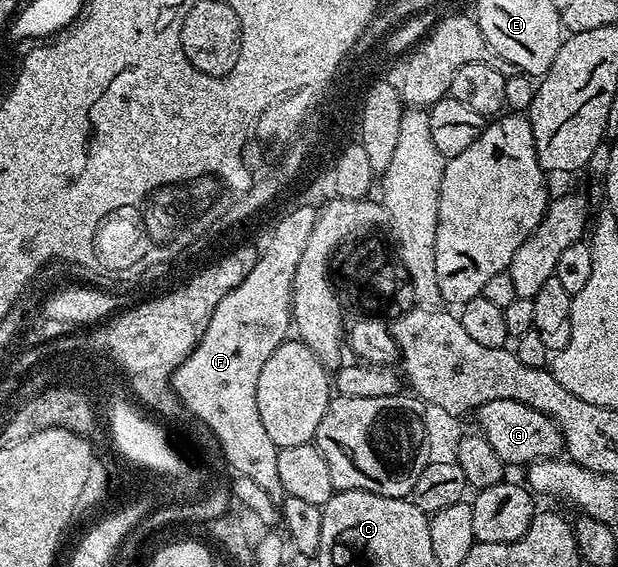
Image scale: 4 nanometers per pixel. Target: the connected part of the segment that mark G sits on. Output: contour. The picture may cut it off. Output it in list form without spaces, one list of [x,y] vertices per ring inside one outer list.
[[[503,399],[502,401],[486,401],[486,405],[478,408],[480,415],[479,430],[490,441],[494,453],[505,465],[535,463],[537,459],[551,459],[559,456],[564,449],[564,438],[558,425],[550,417],[538,413],[530,405],[522,405],[518,401]]]

